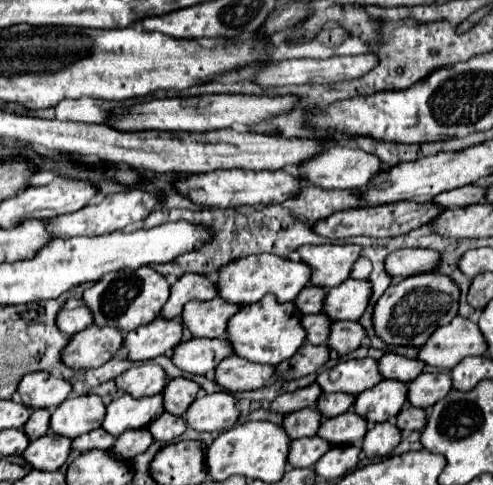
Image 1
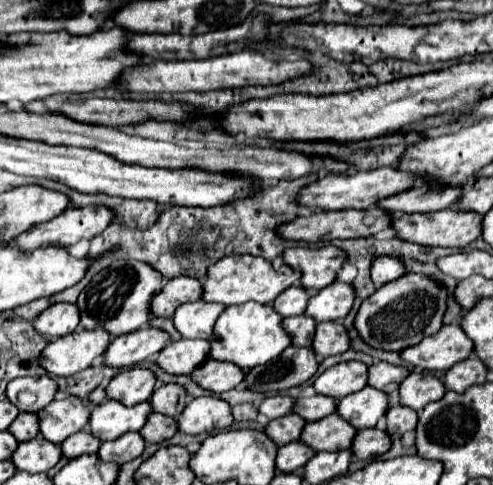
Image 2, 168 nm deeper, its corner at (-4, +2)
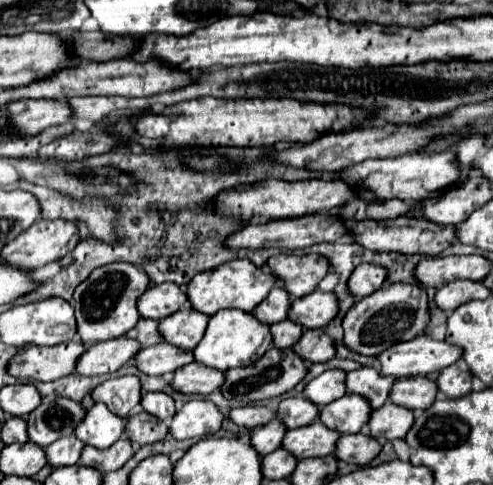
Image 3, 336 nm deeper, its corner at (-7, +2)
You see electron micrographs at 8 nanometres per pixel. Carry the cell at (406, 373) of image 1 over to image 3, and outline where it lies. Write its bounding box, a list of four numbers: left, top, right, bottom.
[347,367,395,409]

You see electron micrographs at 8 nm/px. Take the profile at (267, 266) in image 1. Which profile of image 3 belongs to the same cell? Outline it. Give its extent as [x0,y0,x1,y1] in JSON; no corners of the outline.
[187,259,279,315]

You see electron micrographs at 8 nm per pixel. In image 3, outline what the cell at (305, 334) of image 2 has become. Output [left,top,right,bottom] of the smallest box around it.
[271,319,303,349]

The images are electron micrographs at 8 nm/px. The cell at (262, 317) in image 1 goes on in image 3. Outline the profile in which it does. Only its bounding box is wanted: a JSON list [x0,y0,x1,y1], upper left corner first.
[193,309,273,371]

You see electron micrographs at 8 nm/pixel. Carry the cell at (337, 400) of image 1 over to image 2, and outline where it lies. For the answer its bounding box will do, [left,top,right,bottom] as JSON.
[292,395,336,421]

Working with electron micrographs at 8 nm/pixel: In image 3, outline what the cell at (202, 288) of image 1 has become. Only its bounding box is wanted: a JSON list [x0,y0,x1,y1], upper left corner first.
[137,281,187,321]

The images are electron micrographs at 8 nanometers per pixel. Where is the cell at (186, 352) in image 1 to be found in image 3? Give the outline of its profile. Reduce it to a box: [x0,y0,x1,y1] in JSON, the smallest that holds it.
[137,341,193,375]

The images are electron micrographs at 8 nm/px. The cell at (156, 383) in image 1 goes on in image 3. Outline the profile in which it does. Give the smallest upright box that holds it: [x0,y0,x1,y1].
[91,375,141,417]

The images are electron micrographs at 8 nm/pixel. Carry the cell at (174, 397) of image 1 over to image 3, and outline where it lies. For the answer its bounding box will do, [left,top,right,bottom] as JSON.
[141,391,175,423]

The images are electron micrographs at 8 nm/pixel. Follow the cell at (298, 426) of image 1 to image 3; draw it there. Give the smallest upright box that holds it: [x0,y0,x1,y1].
[251,419,287,455]

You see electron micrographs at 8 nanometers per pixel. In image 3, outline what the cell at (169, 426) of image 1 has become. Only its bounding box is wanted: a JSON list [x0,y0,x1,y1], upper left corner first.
[125,413,169,445]

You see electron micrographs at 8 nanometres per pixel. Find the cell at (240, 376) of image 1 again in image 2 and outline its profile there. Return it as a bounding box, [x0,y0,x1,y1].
[190,359,244,393]

